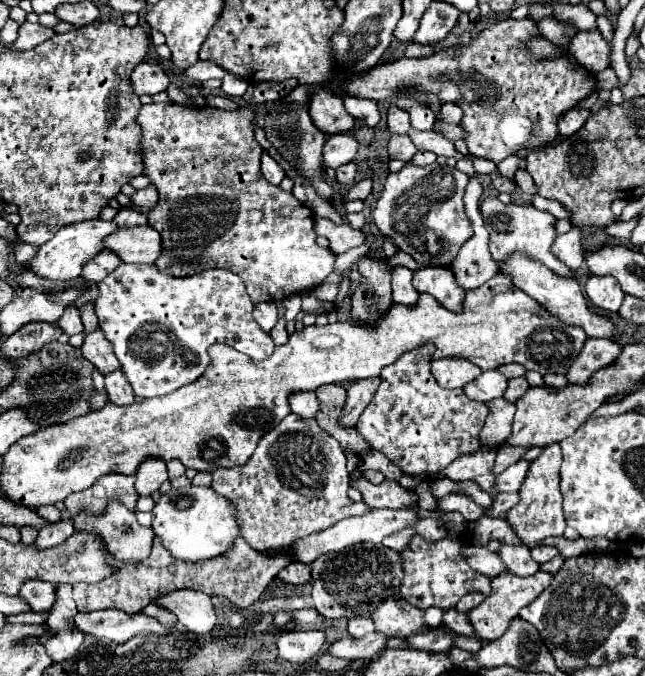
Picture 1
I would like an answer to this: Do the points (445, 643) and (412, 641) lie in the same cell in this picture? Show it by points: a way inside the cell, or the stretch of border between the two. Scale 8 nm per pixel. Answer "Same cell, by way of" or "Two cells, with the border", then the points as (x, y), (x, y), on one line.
Same cell, by way of (427, 645)

